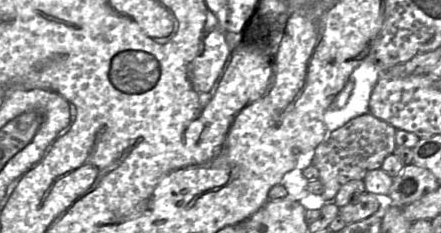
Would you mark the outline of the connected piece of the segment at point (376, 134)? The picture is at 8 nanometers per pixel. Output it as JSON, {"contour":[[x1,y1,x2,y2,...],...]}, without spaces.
{"contour":[[368,113,355,117,334,130,314,149,313,165,319,171,324,186,323,198,326,203,334,202,339,189,351,180,361,180,367,173,379,169,385,158,392,154,397,146,396,128,384,120]]}

